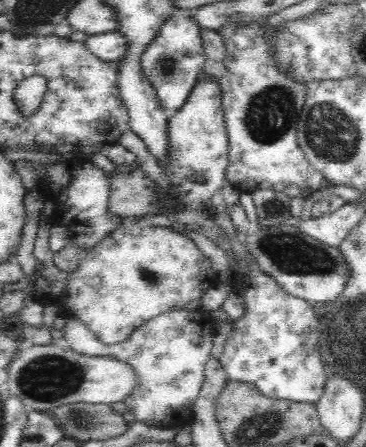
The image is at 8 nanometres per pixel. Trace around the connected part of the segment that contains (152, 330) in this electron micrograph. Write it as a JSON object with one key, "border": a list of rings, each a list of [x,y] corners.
{"border":[[[181,309],[168,311],[168,313],[151,319],[147,324],[141,325],[139,330],[135,331],[129,339],[113,345],[101,343],[81,322],[75,319],[68,324],[64,336],[71,349],[81,355],[110,357],[126,363],[136,375],[137,382],[137,387],[122,401],[127,411],[135,417],[134,421],[143,423],[149,428],[169,428],[179,415],[187,415],[187,419],[189,419],[189,411],[193,409],[193,404],[199,398],[204,383],[204,365],[210,358],[213,337],[216,334],[215,321],[211,318],[209,312],[200,310],[200,313],[198,313],[198,311]]]}

